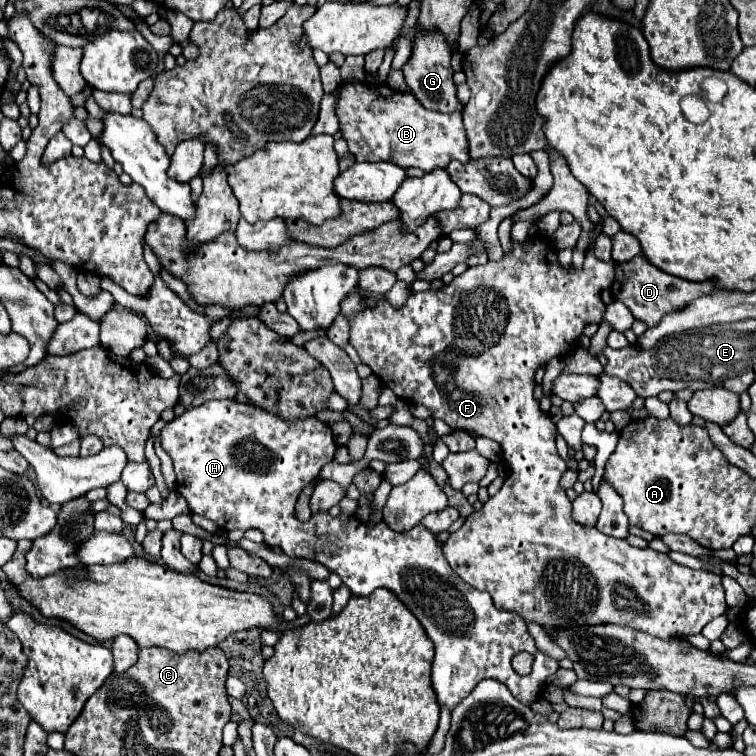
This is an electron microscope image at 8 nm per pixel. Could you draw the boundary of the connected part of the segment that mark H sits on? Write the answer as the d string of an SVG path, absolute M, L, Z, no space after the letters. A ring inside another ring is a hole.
M233 399L207 401L195 409L187 409L181 417L169 421L161 431L161 445L173 459L173 469L177 475L175 489L179 495L185 497L191 513L211 519L223 531L259 529L265 543L271 547L281 547L287 557L311 559L337 573L343 585L353 595L367 597L377 587L393 591L399 601L403 601L403 605L417 617L427 637L435 645L433 689L437 693L439 705L447 705L449 709L453 709L483 679L497 679L505 683L513 697L517 697L523 705L531 705L541 695L547 677L551 677L559 669L559 663L555 659L535 647L535 641L527 633L525 621L519 615L497 609L487 591L477 591L457 577L457 573L447 565L447 559L443 557L441 545L437 543L435 535L423 525L415 525L409 531L397 533L383 521L367 525L355 515L343 513L333 517L329 515L329 511L319 511L305 523L295 517L295 503L303 487L317 477L317 471L321 471L325 463L333 461L337 449L329 425L321 423L319 419L307 417L285 421L275 413L263 411L253 405L241 405ZM519 651L527 651L535 657L533 669L525 677L517 675L511 667L511 659Z

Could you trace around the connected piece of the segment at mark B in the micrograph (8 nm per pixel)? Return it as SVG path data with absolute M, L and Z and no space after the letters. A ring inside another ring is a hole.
M375 81L341 83L335 107L339 129L355 161L389 161L401 169L419 167L425 173L435 167L447 167L451 159L469 161L467 135L459 111L437 113L423 109L411 93L399 93Z

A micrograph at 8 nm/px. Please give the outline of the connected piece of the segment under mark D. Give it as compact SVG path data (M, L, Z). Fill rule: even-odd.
M637 255L627 263L617 263L615 265L615 281L611 285L613 297L617 301L625 303L629 307L629 311L633 313L633 317L643 321L647 327L657 325L665 313L671 313L673 309L683 309L693 299L709 295L713 289L717 289L717 287L711 281L691 283L691 281L683 281L679 277L667 275L665 271L651 265L643 255Z

